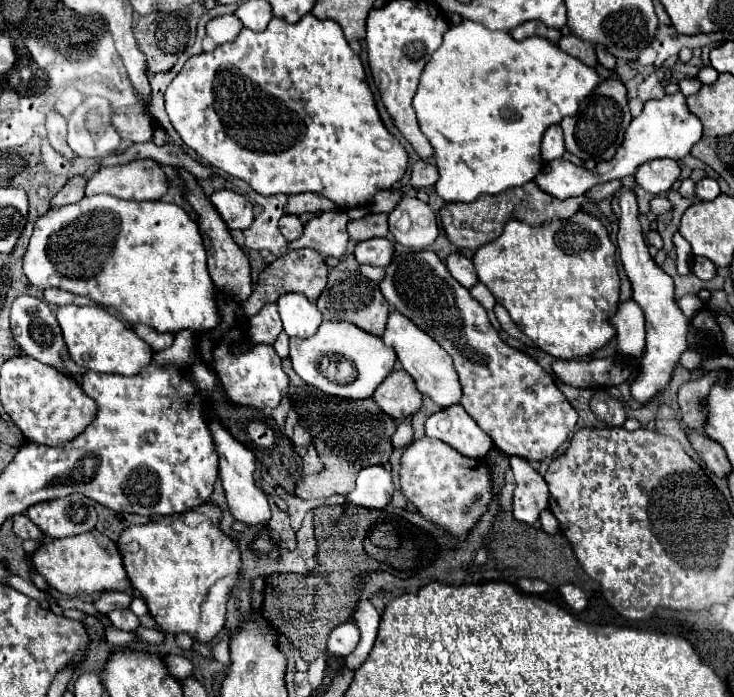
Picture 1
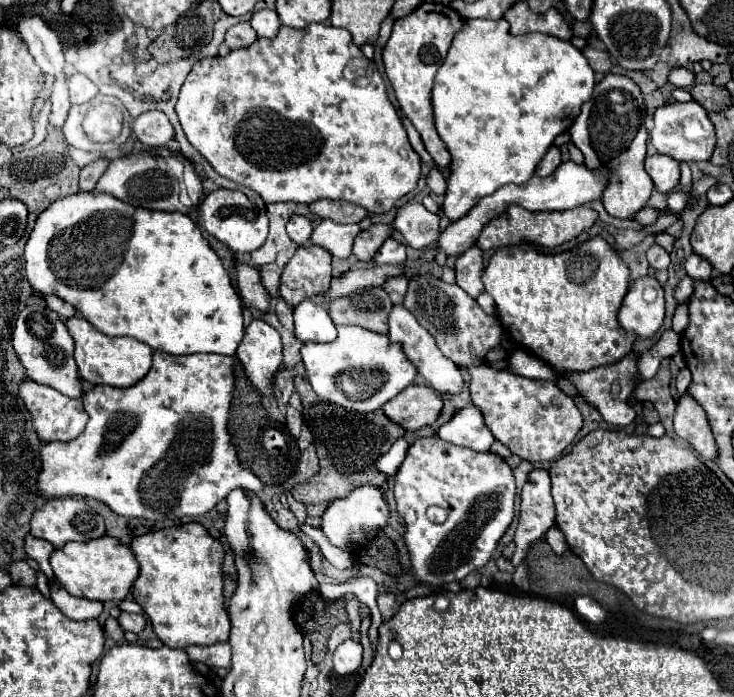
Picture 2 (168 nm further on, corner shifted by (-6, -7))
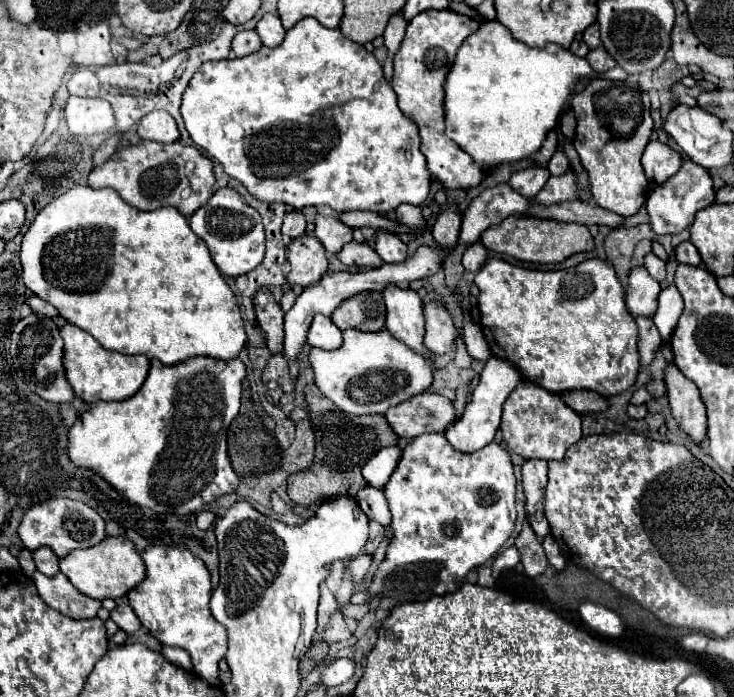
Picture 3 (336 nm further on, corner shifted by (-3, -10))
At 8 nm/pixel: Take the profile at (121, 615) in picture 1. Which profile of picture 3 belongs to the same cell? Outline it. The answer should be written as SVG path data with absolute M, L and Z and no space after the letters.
M123 604L123 606L117 606L113 612L111 612L111 620L127 634L135 634L139 628L141 628L141 622L137 618L137 614L133 612L133 608L129 604Z

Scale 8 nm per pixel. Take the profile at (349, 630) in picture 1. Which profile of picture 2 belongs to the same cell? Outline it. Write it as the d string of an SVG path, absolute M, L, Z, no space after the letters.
M346 639L334 653L334 671L338 675L352 675L360 669L362 663L362 645Z

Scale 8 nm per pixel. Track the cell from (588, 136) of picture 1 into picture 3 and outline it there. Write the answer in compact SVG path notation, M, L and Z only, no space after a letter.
M591 80L585 90L571 100L577 118L573 146L589 176L590 190L597 206L631 216L647 198L648 179L641 164L643 150L651 138L653 120L647 92L621 80Z

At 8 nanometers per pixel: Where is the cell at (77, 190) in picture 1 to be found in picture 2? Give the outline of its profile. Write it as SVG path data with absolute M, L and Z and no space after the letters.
M100 157L100 159L92 161L90 165L86 165L86 167L82 169L82 173L80 173L80 191L82 191L82 189L84 189L84 191L94 191L96 183L98 183L100 175L106 171L108 163L110 163L108 157Z

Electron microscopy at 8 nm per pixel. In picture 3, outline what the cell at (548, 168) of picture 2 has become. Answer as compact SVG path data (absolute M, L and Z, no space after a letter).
M531 166L531 168L525 168L525 170L519 170L511 176L509 184L523 196L531 198L535 196L543 186L545 182L549 180L549 170L547 168L541 168L541 166Z

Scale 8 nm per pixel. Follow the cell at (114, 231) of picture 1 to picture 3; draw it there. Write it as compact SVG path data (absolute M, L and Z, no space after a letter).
M75 186L71 190L67 190L65 194L61 194L59 198L55 198L53 202L49 202L31 222L27 234L23 236L23 244L21 244L21 264L23 264L23 282L25 286L35 292L35 296L43 298L45 302L53 304L59 314L79 326L81 330L89 332L103 348L107 350L115 350L121 354L145 354L149 360L157 358L163 364L179 364L185 362L189 358L197 358L197 356L209 356L209 358L219 358L219 360L231 360L237 358L245 346L245 328L243 328L243 318L241 318L241 310L237 304L237 298L233 294L233 290L229 288L227 280L223 278L223 274L217 270L217 266L211 262L209 250L205 246L205 242L201 238L197 238L197 234L191 230L189 222L179 214L177 208L165 206L153 212L141 212L129 204L125 204L119 194L111 188L101 188L101 190L93 190L89 186Z

